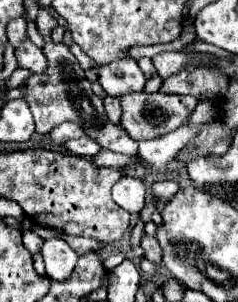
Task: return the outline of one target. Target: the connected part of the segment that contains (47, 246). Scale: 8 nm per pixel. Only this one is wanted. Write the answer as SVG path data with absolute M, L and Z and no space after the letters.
M47 237L43 239L41 245L41 255L45 259L45 269L47 275L51 275L53 279L63 279L71 275L71 269L75 267L77 261L77 253L67 245L67 241L63 241L61 237Z

